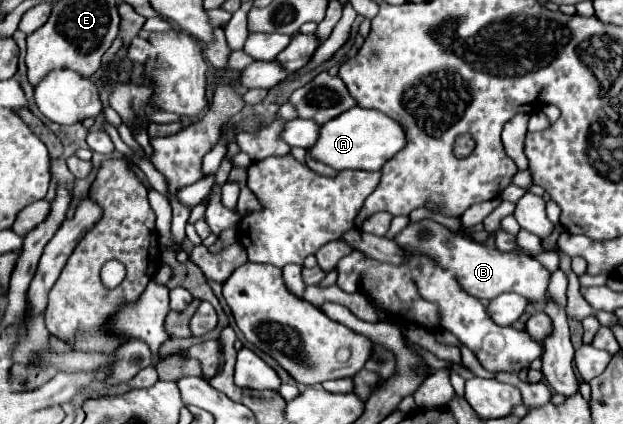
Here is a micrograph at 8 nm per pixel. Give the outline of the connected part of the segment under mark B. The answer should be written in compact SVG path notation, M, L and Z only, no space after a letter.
M433 220L409 224L395 240L401 246L407 246L413 252L417 252L417 256L431 256L443 268L451 270L457 276L463 290L473 294L479 300L493 300L495 296L499 296L503 292L515 292L519 296L527 298L529 302L547 300L547 286L549 286L551 272L545 270L531 256L521 256L521 254L513 254L513 252L499 252L495 248L481 246L463 234L449 232L445 226L441 226Z

